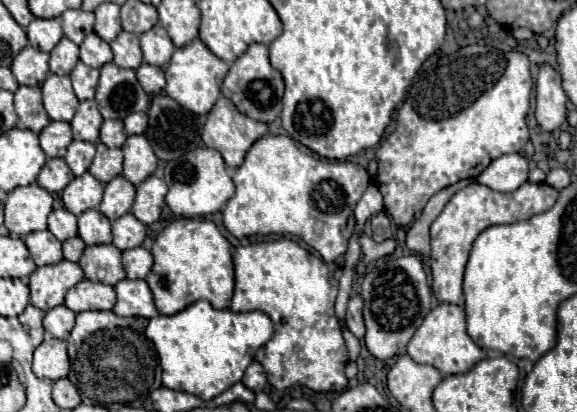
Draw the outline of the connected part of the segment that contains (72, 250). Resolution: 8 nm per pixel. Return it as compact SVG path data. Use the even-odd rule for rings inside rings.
M79 236L65 240L65 242L63 242L63 256L65 256L65 260L69 260L69 262L79 262L79 258L81 258L81 254L83 254L83 248L85 248L85 242L83 242Z

